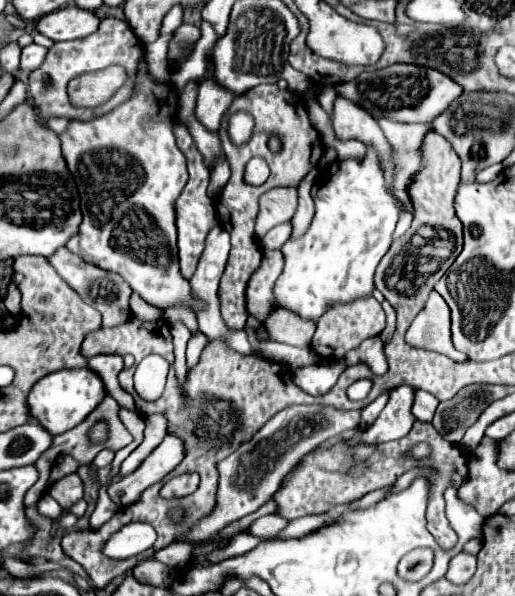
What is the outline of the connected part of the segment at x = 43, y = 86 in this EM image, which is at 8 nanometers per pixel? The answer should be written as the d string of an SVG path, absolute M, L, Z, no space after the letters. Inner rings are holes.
M106 17L102 19L102 25L96 33L92 33L90 37L84 39L76 39L76 41L60 41L54 43L48 49L48 55L44 59L44 63L34 69L28 77L28 95L34 101L34 109L38 111L40 119L46 123L50 117L68 117L68 119L78 119L78 121L90 121L94 117L100 117L108 111L112 111L116 105L122 105L124 101L128 101L134 93L134 85L136 85L136 67L142 61L142 55L146 53L144 43L134 35L134 31L130 29L130 25L122 19L116 17ZM108 65L122 65L126 69L126 83L124 87L118 89L118 93L104 105L94 107L94 109L78 109L72 107L68 101L68 93L66 93L66 85L72 77L78 77L82 73L90 73L90 71L100 71Z

